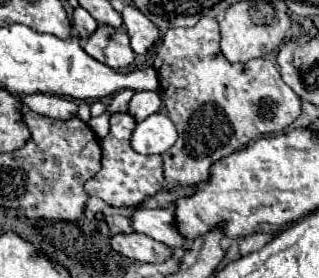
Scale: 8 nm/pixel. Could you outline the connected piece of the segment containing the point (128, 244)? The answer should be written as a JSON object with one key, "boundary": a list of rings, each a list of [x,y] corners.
{"boundary":[[[118,233],[110,237],[110,245],[114,251],[124,255],[130,261],[166,261],[174,255],[174,249],[168,249],[168,245],[160,245],[160,241],[154,241],[152,237],[146,237],[142,233]]]}

